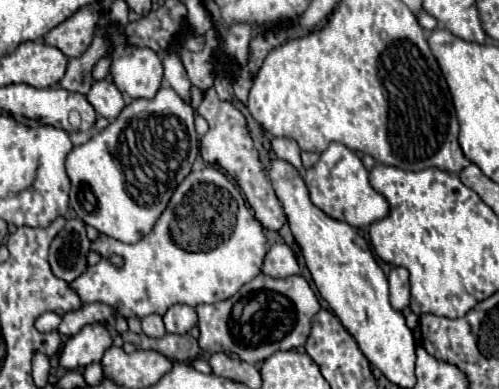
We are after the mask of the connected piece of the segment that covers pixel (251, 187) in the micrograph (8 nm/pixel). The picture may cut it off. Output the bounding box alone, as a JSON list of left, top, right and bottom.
[197,88,285,232]

